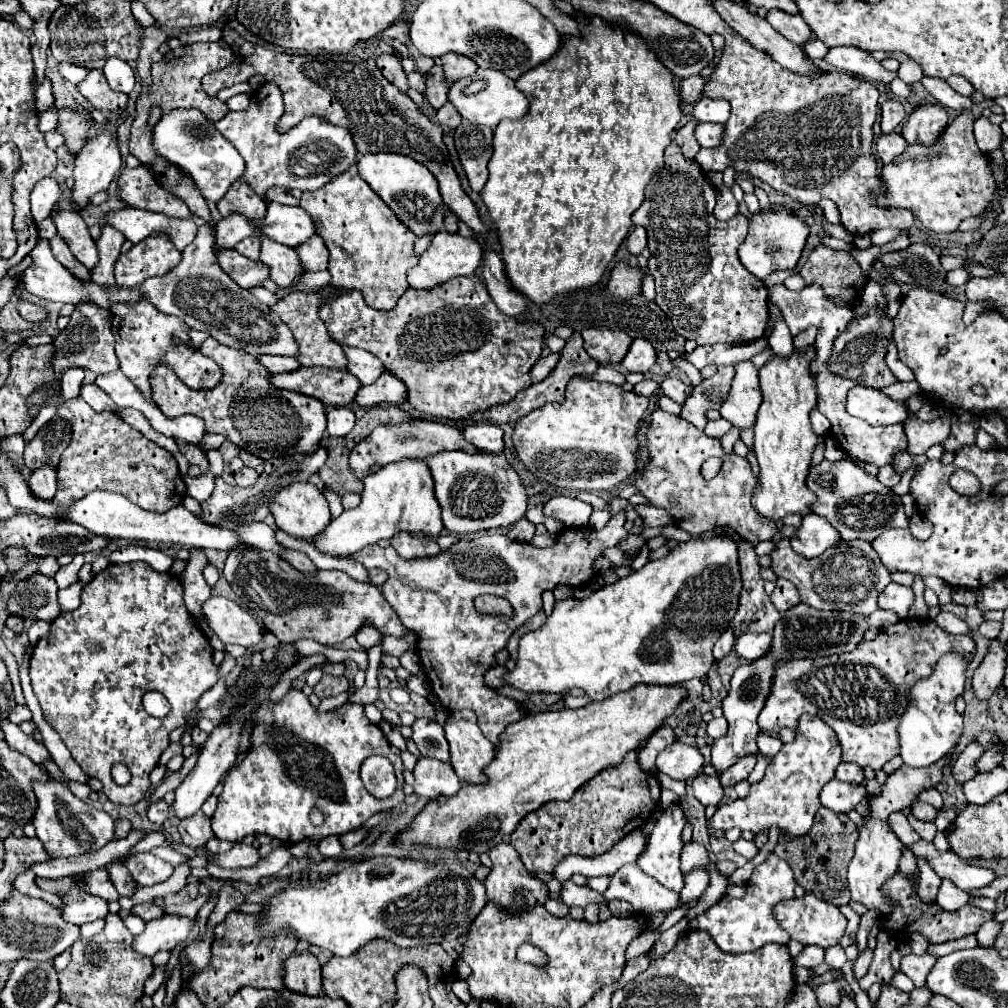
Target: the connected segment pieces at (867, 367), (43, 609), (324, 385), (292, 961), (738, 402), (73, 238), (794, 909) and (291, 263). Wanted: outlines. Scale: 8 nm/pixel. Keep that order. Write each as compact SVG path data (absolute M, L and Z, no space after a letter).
M874 307L864 317L852 319L848 329L842 335L838 335L838 339L834 341L834 349L828 359L830 371L840 377L854 379L854 381L860 379L864 385L874 387L874 389L888 387L890 383L896 381L896 379L892 379L886 359L884 359L888 353L888 339L890 337L892 337L892 319L886 317L886 309Z
M34 573L28 579L16 583L14 591L8 597L6 609L14 617L52 623L58 617L56 593L58 585L52 577Z
M300 367L292 373L272 375L270 381L278 389L290 389L320 399L326 407L350 405L362 387L346 369L340 371L328 367Z
M292 953L284 963L284 985L300 995L322 993L322 969L312 953Z
M750 361L738 363L736 377L728 391L728 399L720 409L720 415L740 431L750 429L756 423L760 401L762 393L758 385L758 369Z
M60 211L56 215L52 215L58 235L64 237L64 241L68 243L72 255L86 267L86 269L94 269L96 261L98 261L98 251L94 245L94 239L88 233L88 227L84 223L84 219L74 213L74 211Z
M804 895L802 899L794 897L788 901L780 901L774 909L772 909L778 925L790 933L790 939L800 941L802 945L818 945L822 949L840 943L840 939L844 937L844 929L846 929L846 919L840 913L840 909L828 901L820 901L814 895Z
M260 235L260 239L262 239L260 261L270 267L270 279L276 281L282 289L290 289L304 275L296 251L288 245L272 241L270 237Z

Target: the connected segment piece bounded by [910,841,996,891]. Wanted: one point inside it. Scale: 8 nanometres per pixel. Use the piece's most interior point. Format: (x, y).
(966, 877)

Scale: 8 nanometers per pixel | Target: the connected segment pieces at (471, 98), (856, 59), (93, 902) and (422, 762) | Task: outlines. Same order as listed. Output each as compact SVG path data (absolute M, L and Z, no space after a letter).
M478 69L474 75L460 79L456 85L452 85L448 99L454 103L462 119L492 129L496 129L502 119L520 119L528 111L528 99L516 89L510 77L504 77L504 73L496 69Z
M846 45L844 47L832 47L828 51L828 55L824 57L824 61L838 71L844 71L844 73L850 73L850 75L874 81L874 83L886 83L888 85L896 77L896 73L886 71L882 67L882 63L876 61L870 53L856 49L856 47L846 47Z
M78 873L74 875L76 885L68 893L60 893L62 907L60 913L64 921L74 923L74 925L84 925L84 923L94 923L98 919L104 919L108 915L108 903L102 897L96 897L84 889L80 889L80 883L84 881L88 873Z
M418 759L414 767L414 793L420 797L436 799L438 795L454 795L462 783L454 773L450 763L442 763L436 759Z

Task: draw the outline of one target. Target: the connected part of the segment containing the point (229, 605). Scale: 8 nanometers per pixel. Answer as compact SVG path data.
M210 597L204 601L202 615L224 645L234 643L242 647L254 647L262 639L256 619L226 597Z

